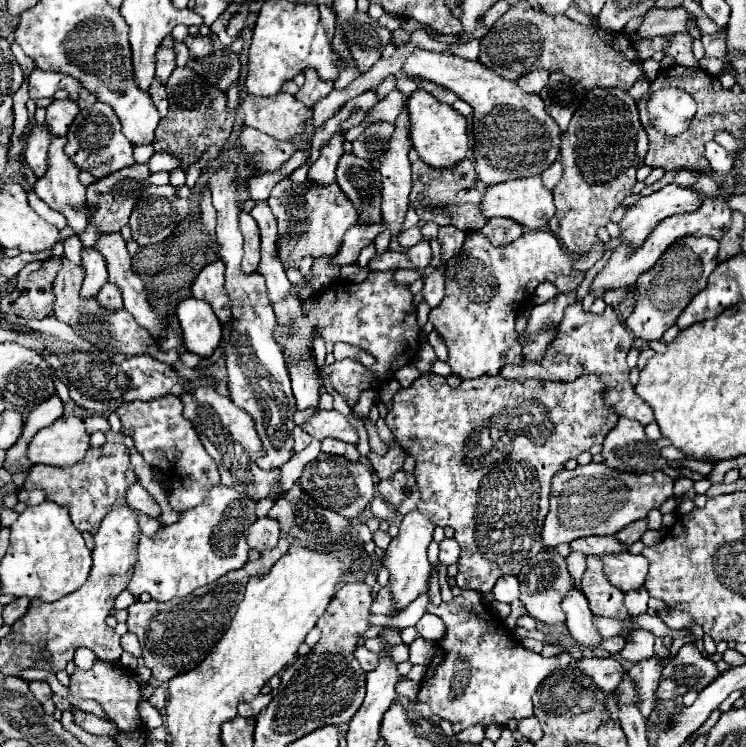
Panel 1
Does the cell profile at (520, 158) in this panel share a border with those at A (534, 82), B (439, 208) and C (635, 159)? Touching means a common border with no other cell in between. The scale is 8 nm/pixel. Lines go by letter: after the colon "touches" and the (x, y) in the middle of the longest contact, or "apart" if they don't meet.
A: touches (524, 90)
B: touches (475, 171)
C: touches (560, 145)

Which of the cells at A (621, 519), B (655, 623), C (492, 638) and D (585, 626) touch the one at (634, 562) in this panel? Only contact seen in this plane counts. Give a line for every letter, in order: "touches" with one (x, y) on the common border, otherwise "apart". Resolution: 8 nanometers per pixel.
A: apart
B: apart
C: apart
D: apart

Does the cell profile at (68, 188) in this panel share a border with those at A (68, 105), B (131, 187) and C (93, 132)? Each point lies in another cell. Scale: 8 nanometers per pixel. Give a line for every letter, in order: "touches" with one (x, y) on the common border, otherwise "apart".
A: touches (58, 134)
B: touches (75, 230)
C: touches (69, 156)

